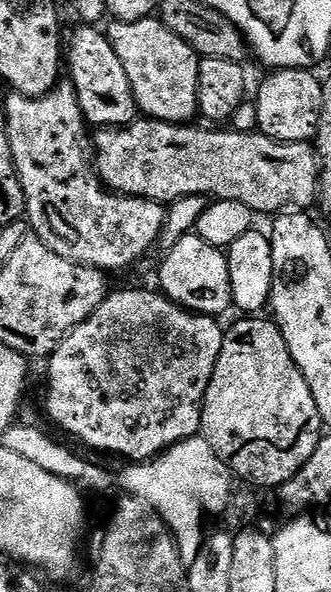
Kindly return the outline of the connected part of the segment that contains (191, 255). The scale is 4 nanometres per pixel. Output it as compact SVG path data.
M192 232L179 237L173 247L165 250L164 256L158 269L157 288L177 305L183 305L191 313L207 315L219 315L234 305L229 259L223 250Z

